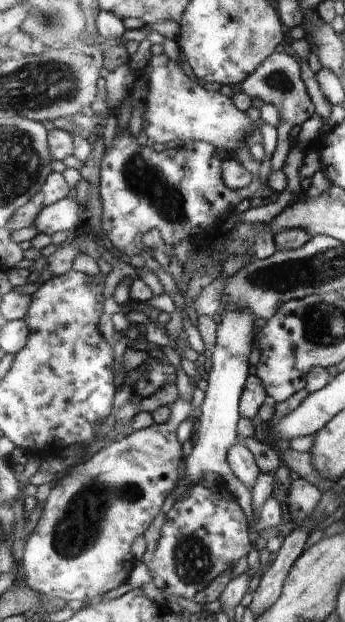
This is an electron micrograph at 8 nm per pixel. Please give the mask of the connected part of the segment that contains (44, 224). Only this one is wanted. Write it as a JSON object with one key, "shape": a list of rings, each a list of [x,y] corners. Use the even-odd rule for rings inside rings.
{"shape":[[[73,194],[44,206],[34,222],[37,232],[49,235],[67,230],[74,232],[83,217],[79,208]]]}

